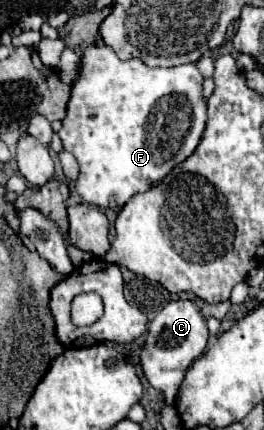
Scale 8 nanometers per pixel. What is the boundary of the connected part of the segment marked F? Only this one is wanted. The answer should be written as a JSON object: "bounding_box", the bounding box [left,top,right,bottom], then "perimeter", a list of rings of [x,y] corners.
{"bounding_box":[59,42,207,210],"perimeter":[[[95,42],[93,46],[89,46],[83,56],[81,56],[81,68],[79,68],[79,76],[71,86],[71,96],[67,102],[67,118],[63,120],[63,128],[59,130],[59,138],[63,142],[63,148],[67,152],[71,152],[75,156],[75,160],[79,162],[79,176],[75,180],[75,190],[77,194],[89,202],[95,204],[99,208],[111,208],[111,210],[121,210],[135,194],[147,192],[149,188],[157,186],[177,164],[181,164],[183,160],[187,160],[197,144],[201,142],[201,136],[205,132],[205,120],[207,120],[207,100],[203,96],[203,74],[199,72],[197,64],[181,64],[181,66],[173,66],[173,68],[147,68],[141,60],[133,58],[133,60],[119,60],[117,54],[103,42]]]}

